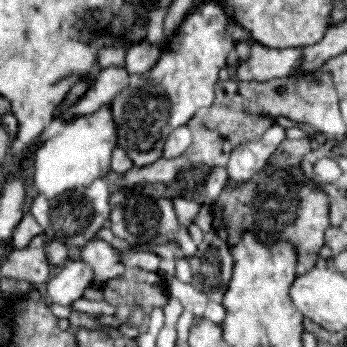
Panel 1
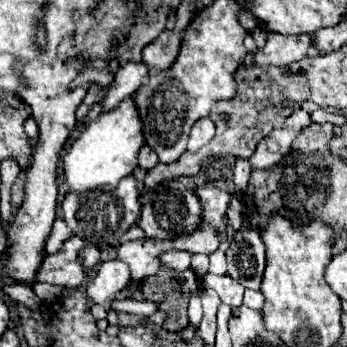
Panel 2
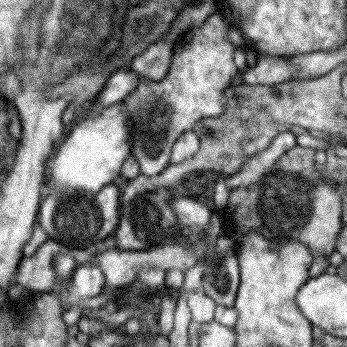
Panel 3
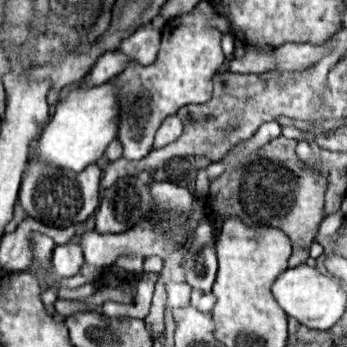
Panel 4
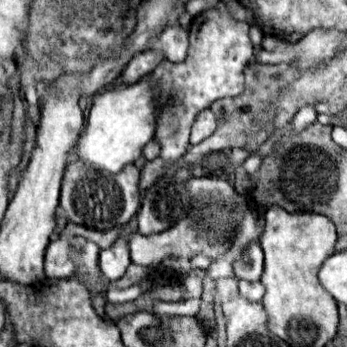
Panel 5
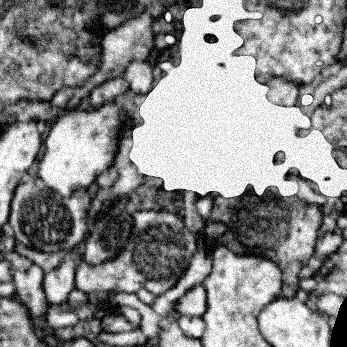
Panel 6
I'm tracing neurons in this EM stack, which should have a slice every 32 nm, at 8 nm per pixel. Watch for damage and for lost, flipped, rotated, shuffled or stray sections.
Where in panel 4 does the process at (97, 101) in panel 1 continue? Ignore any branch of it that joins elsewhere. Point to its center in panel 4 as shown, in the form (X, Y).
(113, 64)

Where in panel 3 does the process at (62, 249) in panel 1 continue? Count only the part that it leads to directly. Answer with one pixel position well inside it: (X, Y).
(64, 266)

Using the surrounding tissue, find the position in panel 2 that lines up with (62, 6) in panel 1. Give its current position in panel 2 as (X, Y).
(75, 9)

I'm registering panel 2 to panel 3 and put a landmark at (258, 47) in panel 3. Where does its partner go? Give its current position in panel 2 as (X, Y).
(266, 28)

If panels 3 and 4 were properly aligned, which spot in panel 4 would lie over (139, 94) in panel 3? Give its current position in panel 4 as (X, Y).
(125, 77)

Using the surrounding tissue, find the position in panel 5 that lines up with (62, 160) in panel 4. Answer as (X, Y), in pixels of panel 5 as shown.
(100, 164)

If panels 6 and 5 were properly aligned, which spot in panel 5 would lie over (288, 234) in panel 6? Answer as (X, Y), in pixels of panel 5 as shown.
(339, 187)

